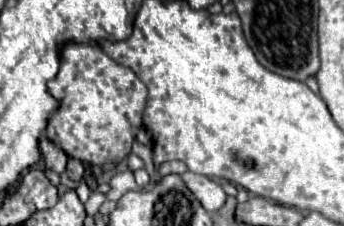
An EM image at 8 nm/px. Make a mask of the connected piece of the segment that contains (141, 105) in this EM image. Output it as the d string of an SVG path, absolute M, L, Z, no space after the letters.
M65 43L59 49L61 67L55 79L47 83L47 91L57 99L57 109L51 113L47 121L47 137L59 145L69 157L75 157L83 163L113 169L119 161L123 161L135 139L135 133L141 129L141 117L147 101L147 87L143 81L129 69L115 63L109 55L105 55L97 45L91 43Z

